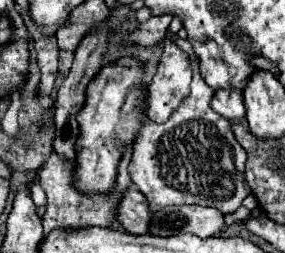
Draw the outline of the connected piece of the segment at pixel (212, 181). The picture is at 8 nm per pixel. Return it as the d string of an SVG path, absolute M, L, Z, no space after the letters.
M176 33L174 41L176 45L186 51L190 55L192 61L192 91L190 95L180 103L180 107L172 113L172 117L158 125L154 121L146 123L140 129L140 135L134 141L134 155L130 161L130 177L136 183L136 187L146 195L146 199L150 201L150 209L158 211L164 209L168 205L184 205L184 203L194 203L194 205L206 205L206 207L216 207L222 213L232 213L242 205L242 199L250 193L250 187L244 179L244 161L246 161L246 151L238 145L238 141L234 139L234 131L230 127L228 119L222 119L212 107L210 107L210 99L214 95L214 89L208 87L208 83L202 79L200 67L198 67L198 57L194 55L194 49L190 45L188 39L178 37Z

